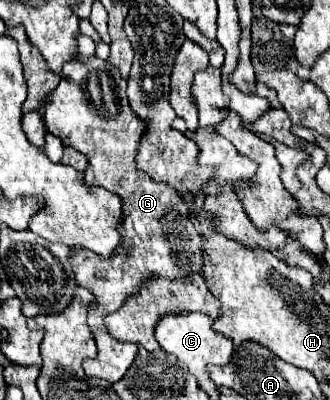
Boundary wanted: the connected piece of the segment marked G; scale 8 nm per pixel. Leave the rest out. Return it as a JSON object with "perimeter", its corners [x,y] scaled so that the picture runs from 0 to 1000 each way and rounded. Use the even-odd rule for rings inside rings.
{"perimeter":[[[276,143],[264,153],[264,163],[252,163],[239,148],[221,148],[215,158],[191,163],[185,178],[185,208],[148,233],[148,253],[136,263],[136,313],[142,328],[155,328],[167,343],[185,348],[191,363],[227,368],[233,378],[245,378],[264,403],[270,418],[258,428],[258,458],[264,463],[300,463],[318,468],[336,483],[361,483],[361,493],[373,498],[373,533],[379,533],[379,553],[373,553],[373,623],[379,638],[348,638],[330,653],[318,653],[312,643],[288,638],[282,628],[264,628],[252,618],[227,618],[221,623],[221,668],[227,668],[227,693],[239,693],[239,713],[245,718],[270,718],[288,743],[294,743],[294,768],[270,768],[270,823],[294,853],[294,893],[252,903],[252,923],[270,943],[294,943],[294,948],[318,948],[330,958],[361,953],[385,923],[397,918],[397,908],[415,893],[418,870],[397,858],[361,858],[355,848],[336,848],[324,818],[318,818],[318,793],[330,783],[348,783],[391,743],[415,738],[433,713],[464,698],[464,693],[494,693],[494,698],[561,698],[579,693],[585,683],[615,683],[615,623],[609,623],[609,588],[597,583],[585,553],[579,553],[579,523],[567,513],[567,503],[555,503],[555,493],[542,488],[542,478],[530,478],[518,463],[506,458],[476,458],[458,443],[445,443],[433,428],[415,423],[409,413],[409,393],[415,393],[415,368],[421,368],[421,348],[439,328],[439,303],[391,268],[385,238],[385,203],[367,193],[361,173],[294,148]],[[288,183],[300,213],[312,218],[312,238],[288,243],[270,233],[270,188]]]}

